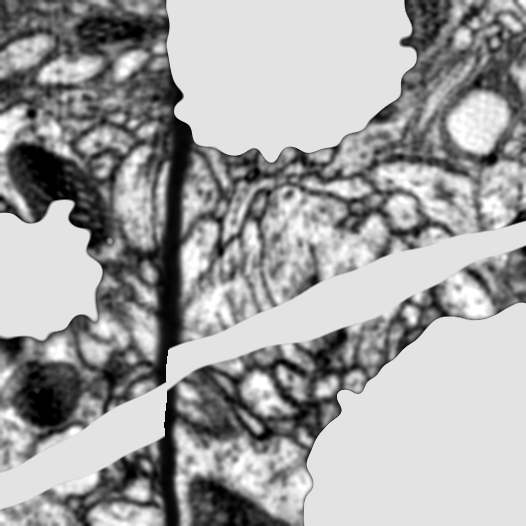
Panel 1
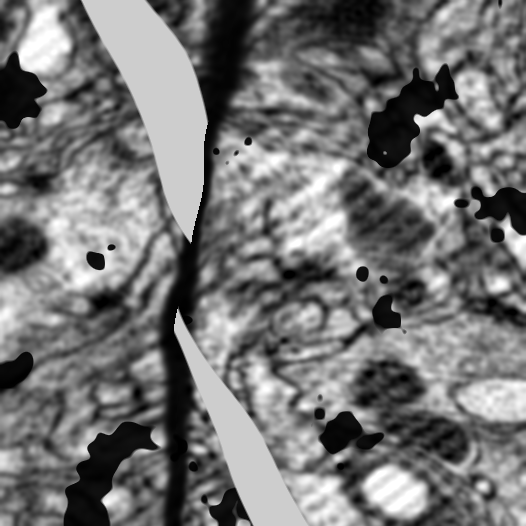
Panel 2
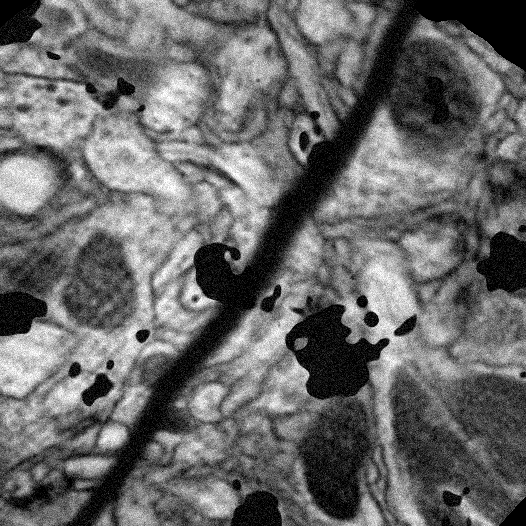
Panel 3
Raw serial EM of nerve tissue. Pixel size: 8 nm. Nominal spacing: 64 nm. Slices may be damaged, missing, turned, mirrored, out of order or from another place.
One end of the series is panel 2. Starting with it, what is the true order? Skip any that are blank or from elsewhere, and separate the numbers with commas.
2, 3, 1

